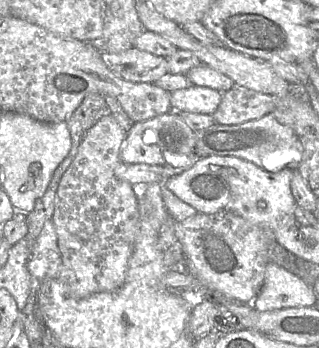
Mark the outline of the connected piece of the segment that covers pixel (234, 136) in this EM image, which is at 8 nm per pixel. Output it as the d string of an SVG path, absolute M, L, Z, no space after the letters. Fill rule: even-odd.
M273 112L240 124L214 124L209 128L195 131L195 134L195 147L204 156L238 157L270 171L279 171L284 168L297 170L303 156L301 142L294 130L289 126L279 123ZM272 167L276 167L276 169L272 169Z

